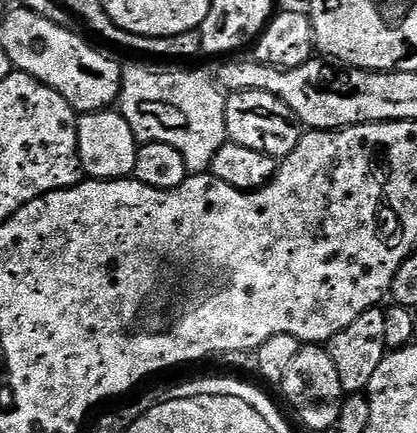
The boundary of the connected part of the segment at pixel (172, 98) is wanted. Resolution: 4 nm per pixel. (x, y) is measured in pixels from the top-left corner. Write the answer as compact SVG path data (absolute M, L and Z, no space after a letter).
M122 66L122 92L117 105L120 113L130 121L130 127L139 143L159 142L172 144L184 156L184 164L190 174L207 173L220 148L227 142L226 99L219 83L202 70L153 70L150 66Z

